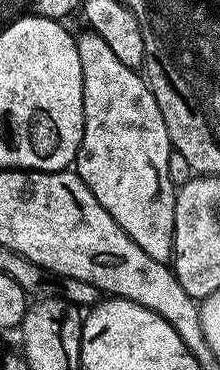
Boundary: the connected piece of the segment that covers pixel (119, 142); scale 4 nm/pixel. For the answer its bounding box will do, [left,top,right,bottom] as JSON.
[76,32,176,263]

